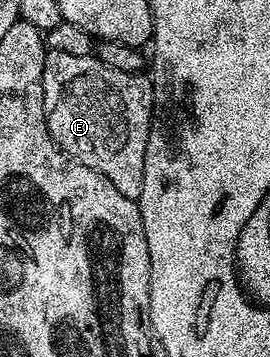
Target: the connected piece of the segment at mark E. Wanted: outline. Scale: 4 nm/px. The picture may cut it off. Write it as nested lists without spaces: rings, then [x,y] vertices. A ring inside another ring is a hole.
[[[49,50],[44,59],[44,111],[50,137],[69,157],[81,165],[104,175],[128,199],[138,200],[144,187],[144,159],[150,138],[150,123],[154,120],[154,86],[142,73],[116,71],[97,57],[70,55],[65,51]]]

